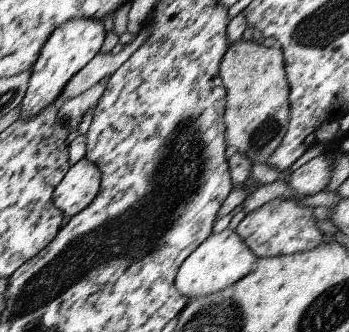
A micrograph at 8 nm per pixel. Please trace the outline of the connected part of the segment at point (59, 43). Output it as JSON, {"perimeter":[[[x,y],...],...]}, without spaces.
{"perimeter":[[[73,18],[57,26],[31,68],[29,83],[22,99],[20,119],[37,115],[45,106],[54,104],[66,83],[101,50],[105,39],[102,21],[97,18]]]}

